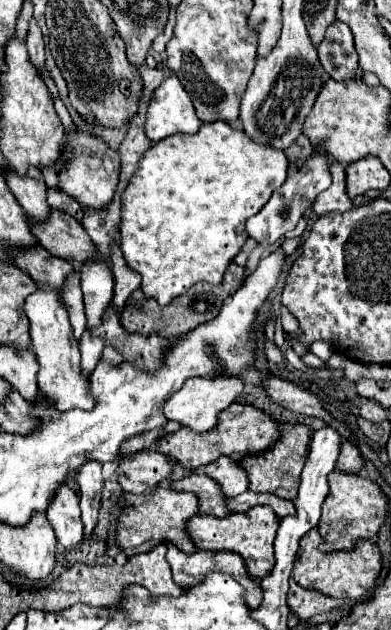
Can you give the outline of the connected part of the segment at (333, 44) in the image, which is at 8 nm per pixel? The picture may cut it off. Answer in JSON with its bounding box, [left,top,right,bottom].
[317,20,357,80]

